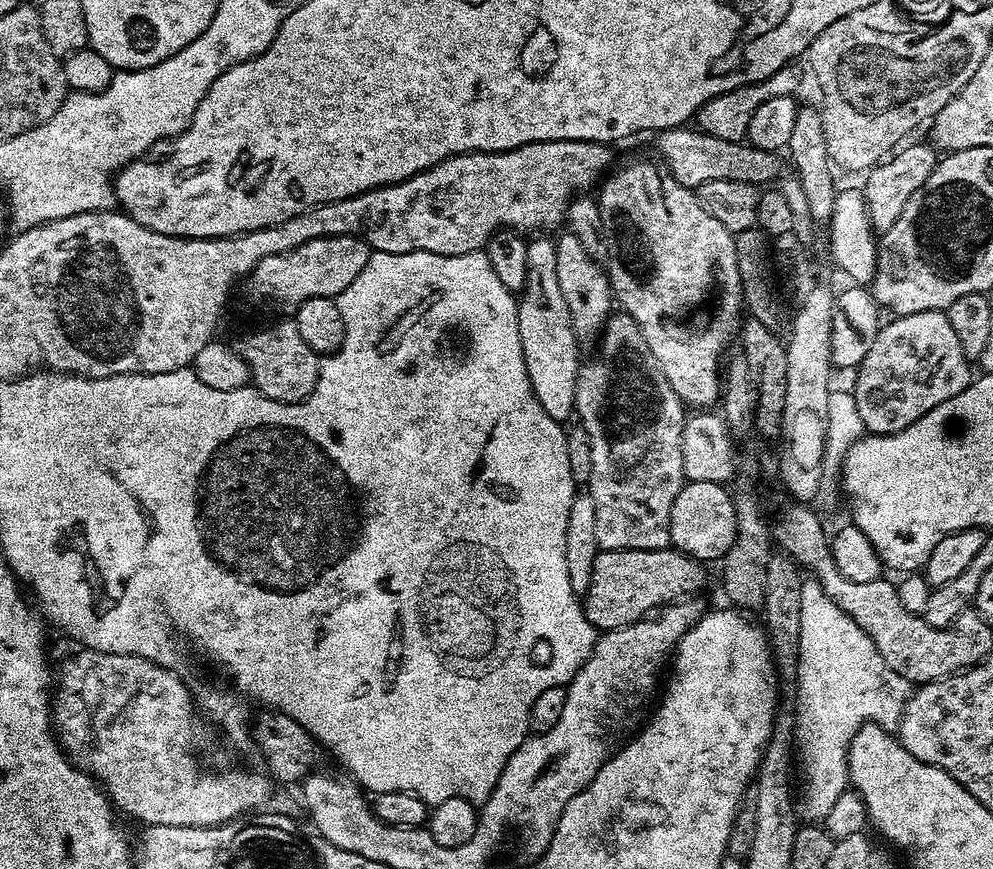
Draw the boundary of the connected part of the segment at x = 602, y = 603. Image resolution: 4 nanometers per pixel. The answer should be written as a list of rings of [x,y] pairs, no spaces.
[[[669,546],[658,550],[603,550],[597,551],[594,558],[592,573],[588,579],[588,590],[582,596],[582,611],[597,630],[621,628],[632,624],[635,620],[642,620],[645,616],[655,613],[666,604],[685,599],[695,588],[704,584],[705,565],[699,560],[685,556]]]

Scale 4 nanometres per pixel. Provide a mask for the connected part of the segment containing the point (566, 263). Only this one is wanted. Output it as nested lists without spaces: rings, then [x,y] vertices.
[[[563,234],[564,236],[555,237],[556,257],[558,258],[558,287],[562,290],[562,298],[566,302],[566,310],[570,314],[572,329],[577,341],[595,341],[600,333],[604,331],[604,324],[608,321],[610,313],[614,308],[614,297],[612,288],[608,284],[608,277],[605,269],[600,268],[592,261],[588,254],[589,249],[580,243],[580,237],[575,234]]]

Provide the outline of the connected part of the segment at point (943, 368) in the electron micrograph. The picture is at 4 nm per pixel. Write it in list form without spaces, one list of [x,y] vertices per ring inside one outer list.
[[[922,310],[918,314],[906,314],[889,320],[889,324],[887,321],[874,338],[870,350],[866,350],[866,358],[862,358],[859,368],[855,369],[856,388],[851,389],[860,423],[874,436],[889,436],[904,430],[934,410],[934,406],[962,394],[962,390],[966,390],[974,379],[974,372],[968,369],[969,361],[950,327],[947,311]]]

